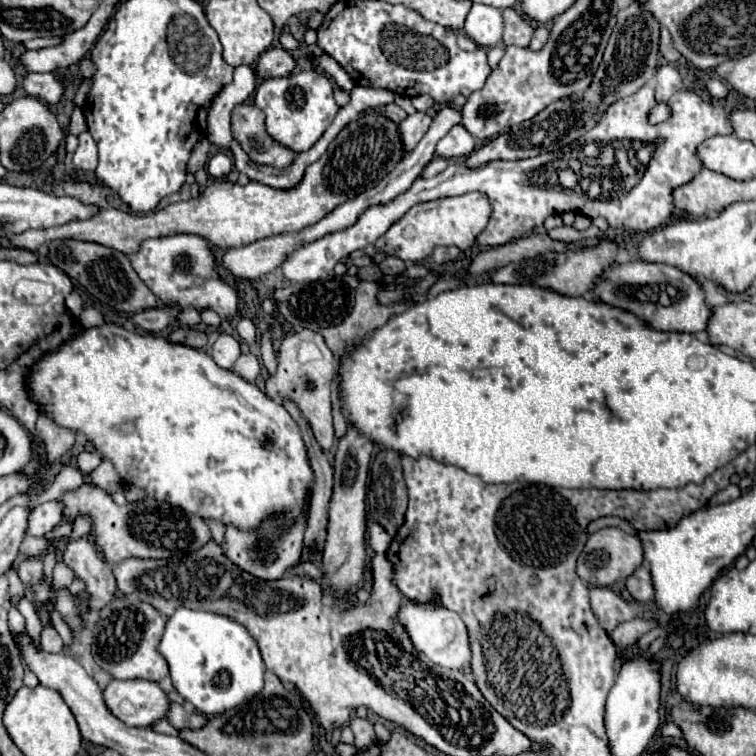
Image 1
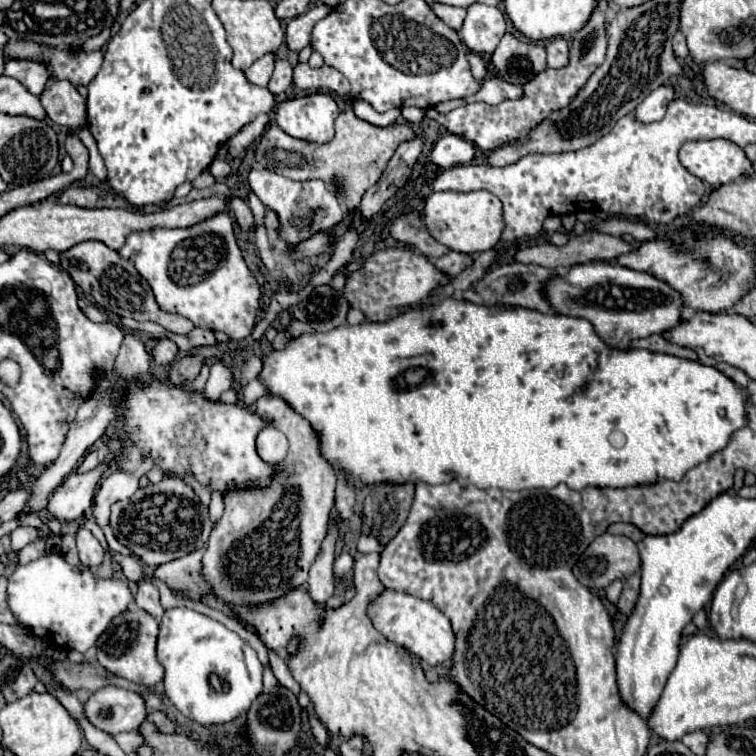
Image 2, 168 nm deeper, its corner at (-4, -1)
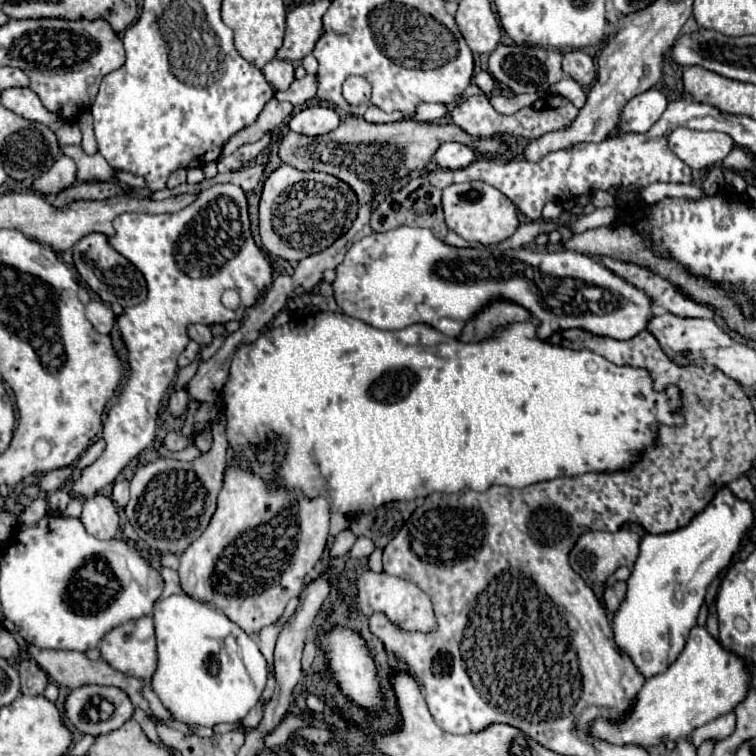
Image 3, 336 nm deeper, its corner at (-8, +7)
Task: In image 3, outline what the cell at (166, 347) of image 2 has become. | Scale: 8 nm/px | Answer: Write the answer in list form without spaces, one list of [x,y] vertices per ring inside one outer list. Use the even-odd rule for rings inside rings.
[[[215,185],[211,189],[205,189],[197,195],[195,203],[181,209],[179,213],[171,215],[141,215],[141,213],[123,213],[115,219],[115,237],[111,237],[111,245],[127,257],[143,275],[147,281],[147,301],[141,305],[125,309],[125,313],[117,319],[123,339],[129,349],[129,369],[133,375],[129,377],[119,403],[113,405],[107,413],[107,421],[103,427],[103,439],[107,443],[101,457],[77,473],[77,479],[73,479],[71,493],[83,499],[89,499],[97,495],[101,489],[111,485],[121,469],[133,461],[145,447],[149,447],[155,439],[155,419],[157,409],[161,403],[163,393],[171,385],[171,381],[177,375],[177,359],[183,353],[187,345],[187,331],[185,327],[189,323],[227,323],[227,321],[241,321],[245,317],[245,311],[259,303],[263,299],[265,289],[271,285],[271,265],[267,257],[261,253],[261,249],[255,245],[251,231],[249,231],[249,213],[247,213],[247,199],[243,189],[237,185]],[[225,289],[235,289],[241,297],[241,305],[237,309],[227,309],[221,303],[221,295]]]

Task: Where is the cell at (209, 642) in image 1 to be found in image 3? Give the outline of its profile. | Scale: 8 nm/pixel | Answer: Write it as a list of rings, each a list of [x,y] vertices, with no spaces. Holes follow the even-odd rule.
[[[171,595],[157,601],[153,615],[159,663],[151,687],[173,717],[185,725],[199,727],[243,719],[259,701],[267,681],[267,663],[257,643],[221,611],[189,595]]]

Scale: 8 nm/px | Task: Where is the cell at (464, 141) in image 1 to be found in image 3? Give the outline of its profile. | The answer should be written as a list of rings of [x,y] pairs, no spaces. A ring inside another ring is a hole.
[[[449,141],[437,149],[435,161],[443,169],[461,169],[475,161],[475,151],[473,151],[473,147],[469,147],[465,143]]]

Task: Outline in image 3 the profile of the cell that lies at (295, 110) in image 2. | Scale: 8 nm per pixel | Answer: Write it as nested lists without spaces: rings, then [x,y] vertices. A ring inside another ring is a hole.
[[[311,105],[293,113],[289,119],[291,131],[301,135],[325,135],[339,125],[339,115],[335,109],[325,105]]]

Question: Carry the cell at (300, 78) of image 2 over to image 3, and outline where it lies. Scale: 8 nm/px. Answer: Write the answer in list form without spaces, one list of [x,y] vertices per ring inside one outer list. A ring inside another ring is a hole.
[[[305,75],[303,79],[295,79],[287,91],[275,93],[277,101],[289,101],[293,105],[301,105],[315,97],[317,93],[317,77],[315,75]]]

